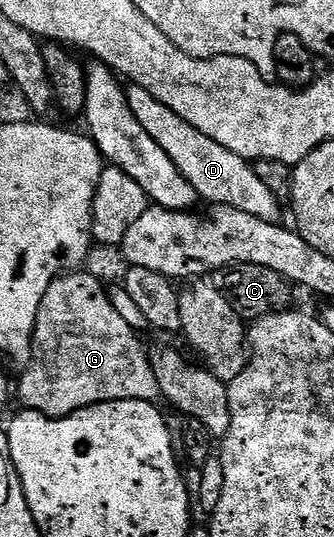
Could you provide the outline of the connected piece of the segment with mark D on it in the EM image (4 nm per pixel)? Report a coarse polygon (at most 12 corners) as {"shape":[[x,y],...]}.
{"shape":[[128,85],[127,103],[204,203],[280,221],[248,159]]}

